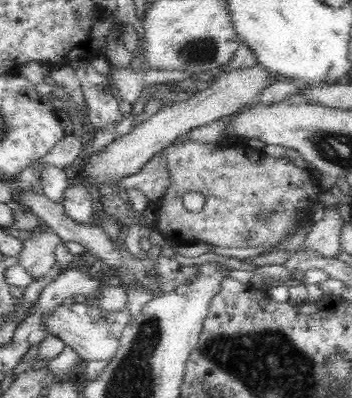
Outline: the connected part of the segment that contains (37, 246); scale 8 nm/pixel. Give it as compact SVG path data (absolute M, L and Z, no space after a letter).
M53 231L35 232L27 240L22 241L18 253L18 264L31 275L34 280L43 277L56 263L55 251L62 239Z

